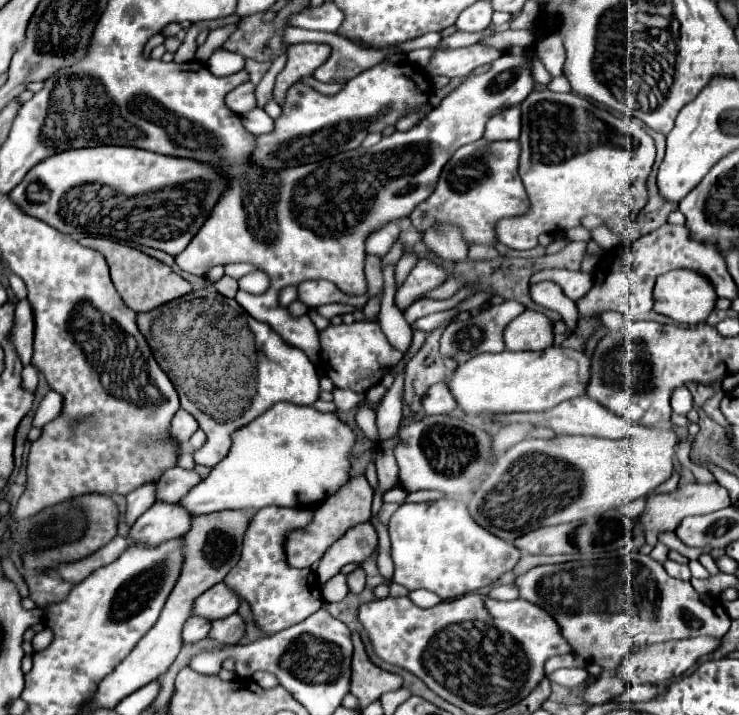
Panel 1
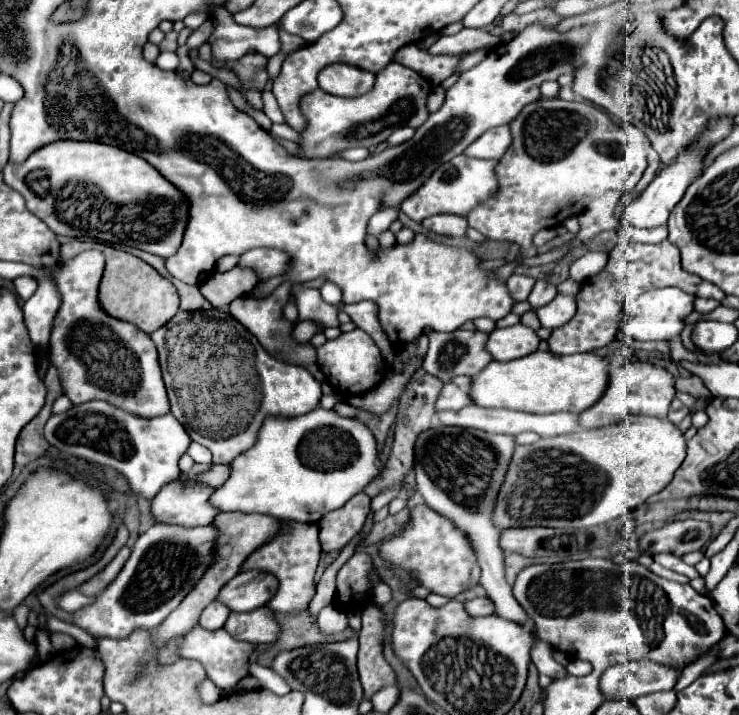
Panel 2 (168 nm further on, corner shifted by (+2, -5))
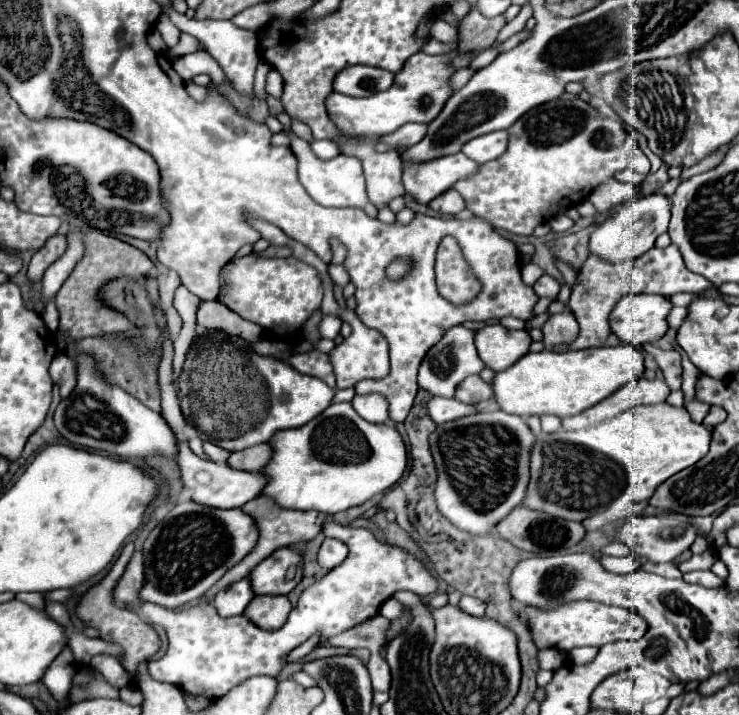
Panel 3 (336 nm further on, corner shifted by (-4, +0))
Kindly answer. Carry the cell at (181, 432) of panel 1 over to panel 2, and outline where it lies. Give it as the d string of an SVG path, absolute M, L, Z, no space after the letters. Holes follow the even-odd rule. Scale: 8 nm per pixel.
M88 401L62 415L52 415L44 427L44 437L52 447L66 455L76 455L116 469L128 479L132 493L148 501L156 497L164 483L180 477L178 459L192 441L172 413L156 419L142 419L116 409L106 401Z

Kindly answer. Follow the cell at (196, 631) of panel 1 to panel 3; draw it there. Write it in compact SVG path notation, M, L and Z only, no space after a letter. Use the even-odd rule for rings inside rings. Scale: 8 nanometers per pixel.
M242 578L238 582L232 582L226 590L220 590L214 598L214 606L220 616L238 616L246 610L250 600L254 598L254 590L250 586L248 578Z

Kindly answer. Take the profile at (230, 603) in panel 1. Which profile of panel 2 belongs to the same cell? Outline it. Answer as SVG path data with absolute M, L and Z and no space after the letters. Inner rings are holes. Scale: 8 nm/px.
M264 571L238 573L226 583L218 597L234 613L248 613L262 607L276 591L276 579Z

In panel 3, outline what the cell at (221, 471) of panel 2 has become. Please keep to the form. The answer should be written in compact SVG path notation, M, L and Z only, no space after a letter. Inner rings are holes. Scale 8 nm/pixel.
M258 444L240 452L232 452L228 458L228 464L238 470L246 472L260 472L272 458L272 446L270 444Z

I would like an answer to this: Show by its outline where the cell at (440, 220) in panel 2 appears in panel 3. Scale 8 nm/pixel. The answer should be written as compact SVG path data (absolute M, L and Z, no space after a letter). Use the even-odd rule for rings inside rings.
M446 190L446 194L440 194L438 198L434 198L434 202L430 202L430 208L440 214L454 216L464 210L464 200L456 190Z

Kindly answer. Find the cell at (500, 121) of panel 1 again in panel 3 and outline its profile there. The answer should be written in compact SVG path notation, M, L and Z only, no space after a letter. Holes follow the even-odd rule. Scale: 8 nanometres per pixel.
M498 130L498 132L490 132L486 136L478 136L470 142L466 142L466 146L462 148L462 152L472 158L478 164L490 162L494 158L498 158L508 146L508 132L506 130Z

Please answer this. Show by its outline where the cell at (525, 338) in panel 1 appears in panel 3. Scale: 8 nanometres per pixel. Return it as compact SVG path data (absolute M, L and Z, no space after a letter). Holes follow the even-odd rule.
M488 324L476 330L474 342L478 344L476 348L482 362L494 372L502 372L528 352L532 338L526 330L508 330L502 324Z

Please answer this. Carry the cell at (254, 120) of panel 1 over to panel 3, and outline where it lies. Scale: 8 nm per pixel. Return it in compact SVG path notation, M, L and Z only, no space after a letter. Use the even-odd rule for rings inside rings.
M314 140L310 147L316 156L323 160L329 160L340 154L338 145L331 140Z

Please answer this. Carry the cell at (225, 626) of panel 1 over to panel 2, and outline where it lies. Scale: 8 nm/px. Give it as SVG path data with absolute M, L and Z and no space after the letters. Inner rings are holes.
M268 607L254 609L250 613L230 613L224 629L240 641L248 643L272 643L278 639L280 627L274 619L274 613Z

